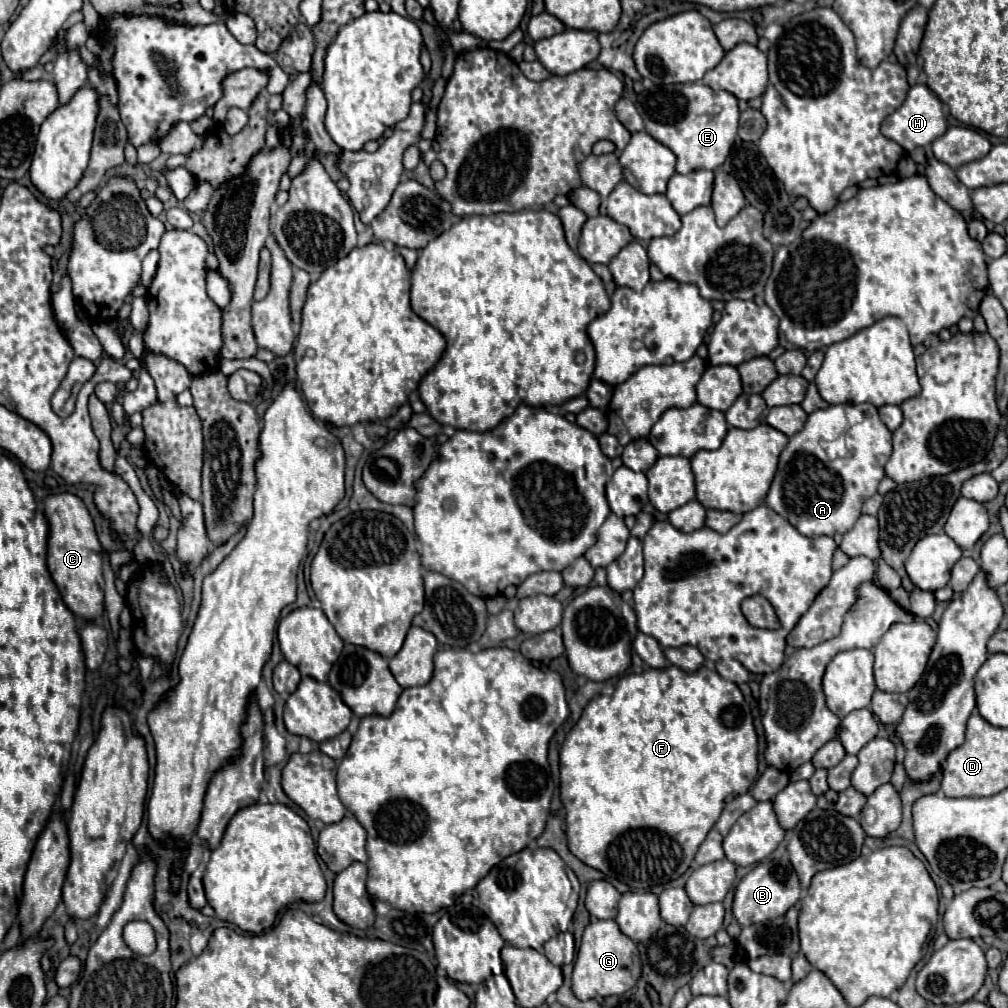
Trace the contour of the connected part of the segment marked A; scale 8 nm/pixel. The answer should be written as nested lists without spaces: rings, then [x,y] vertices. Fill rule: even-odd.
[[[847,403],[818,409],[808,415],[804,429],[792,435],[780,453],[778,471],[766,495],[766,505],[780,517],[786,517],[786,521],[806,537],[844,535],[862,515],[862,503],[876,493],[890,453],[892,433],[880,421],[874,405]],[[838,437],[844,437],[848,455],[830,459],[822,443],[830,443]]]

